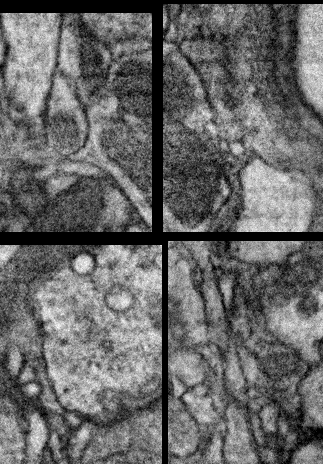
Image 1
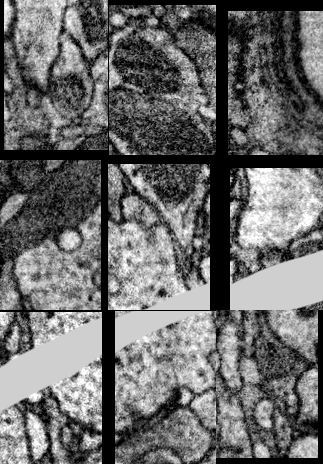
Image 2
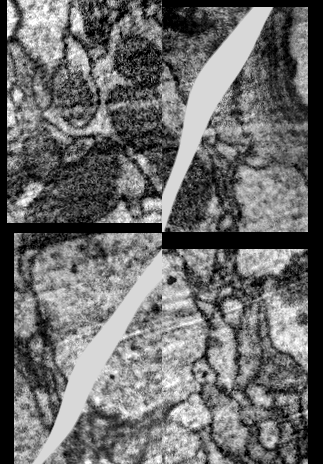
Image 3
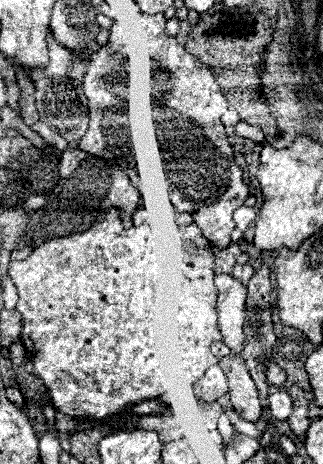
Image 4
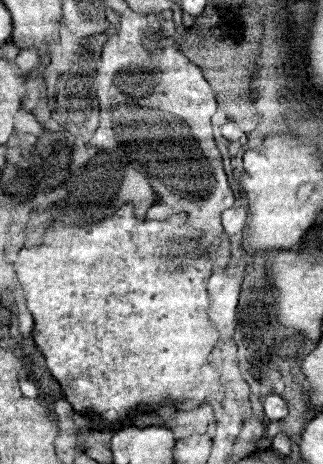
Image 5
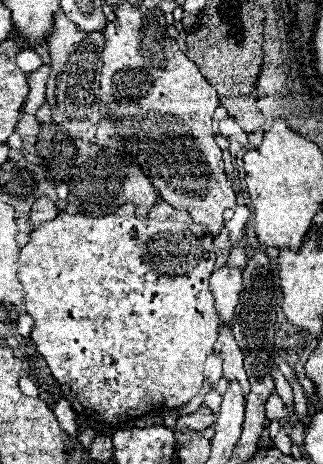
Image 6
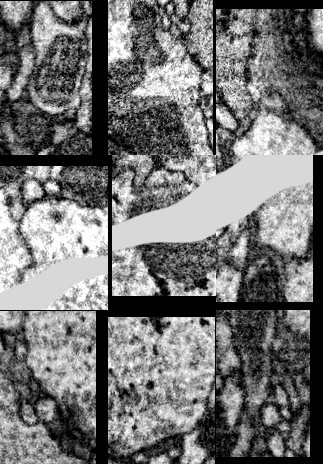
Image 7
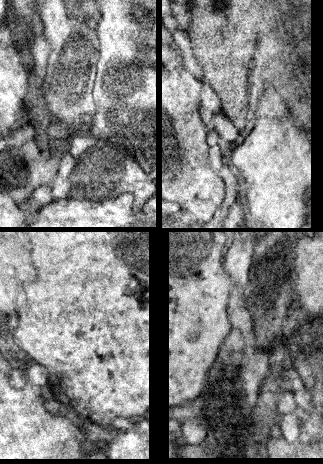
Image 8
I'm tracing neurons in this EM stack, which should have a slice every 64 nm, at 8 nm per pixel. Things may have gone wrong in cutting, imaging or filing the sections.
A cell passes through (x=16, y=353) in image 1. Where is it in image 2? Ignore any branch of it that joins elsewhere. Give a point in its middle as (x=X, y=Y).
(x=7, y=300)

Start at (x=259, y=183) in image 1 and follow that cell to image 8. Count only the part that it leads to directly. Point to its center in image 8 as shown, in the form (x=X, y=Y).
(x=280, y=162)

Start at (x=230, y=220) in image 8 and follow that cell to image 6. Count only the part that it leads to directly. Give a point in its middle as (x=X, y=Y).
(x=237, y=259)

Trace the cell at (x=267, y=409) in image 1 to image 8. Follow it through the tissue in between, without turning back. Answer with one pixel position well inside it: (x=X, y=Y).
(x=287, y=405)

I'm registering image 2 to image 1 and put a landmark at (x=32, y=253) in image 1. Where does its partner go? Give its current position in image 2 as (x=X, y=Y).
(x=18, y=229)

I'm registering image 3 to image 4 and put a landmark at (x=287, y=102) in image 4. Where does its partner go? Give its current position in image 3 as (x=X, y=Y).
(x=262, y=118)

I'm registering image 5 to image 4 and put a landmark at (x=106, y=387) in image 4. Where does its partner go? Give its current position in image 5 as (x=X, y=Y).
(x=117, y=384)

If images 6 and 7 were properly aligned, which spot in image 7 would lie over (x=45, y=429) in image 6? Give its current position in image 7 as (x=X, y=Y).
(x=45, y=457)

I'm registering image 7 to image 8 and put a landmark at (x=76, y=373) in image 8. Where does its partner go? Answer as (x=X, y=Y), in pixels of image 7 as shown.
(x=89, y=406)

